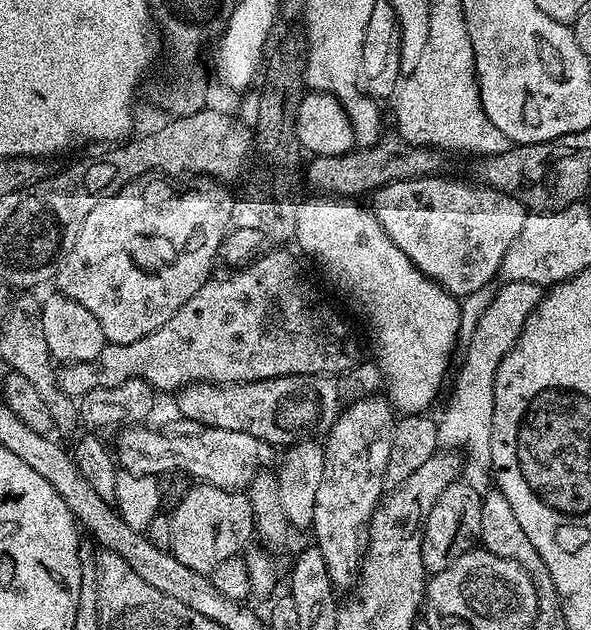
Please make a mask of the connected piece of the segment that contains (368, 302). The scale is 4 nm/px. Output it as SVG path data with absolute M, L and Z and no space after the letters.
M313 198L317 200L309 200L306 204L302 203L298 207L297 216L297 233L295 244L298 244L303 251L309 252L309 256L333 279L333 284L345 296L350 296L359 307L365 311L365 316L369 319L369 328L373 331L373 352L375 363L378 370L381 371L384 391L387 393L387 399L394 409L401 414L421 414L429 407L433 399L437 396L437 391L441 388L441 383L445 380L445 371L449 368L449 359L453 356L453 347L459 344L459 322L461 321L461 306L458 297L452 296L450 292L440 288L433 280L428 280L422 272L414 266L411 258L407 258L407 254L403 254L403 250L399 250L399 246L395 246L395 242L391 242L391 238L383 230L383 226L378 222L377 216L368 207L365 208L361 204L352 204L349 198Z

